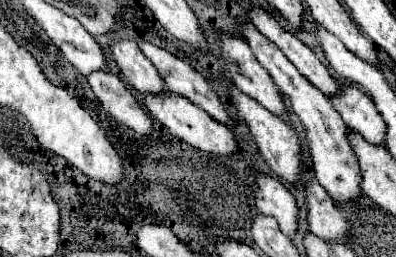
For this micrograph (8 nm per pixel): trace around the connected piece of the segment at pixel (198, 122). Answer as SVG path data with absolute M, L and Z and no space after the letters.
M164 94L164 96L158 96L158 98L146 98L146 108L148 108L148 114L154 120L158 120L170 134L174 134L182 142L194 146L196 150L202 150L202 152L208 152L208 154L216 154L216 156L234 156L234 154L240 152L238 140L234 138L232 130L226 130L224 124L216 122L202 108L194 106L192 102L188 102L182 96Z

